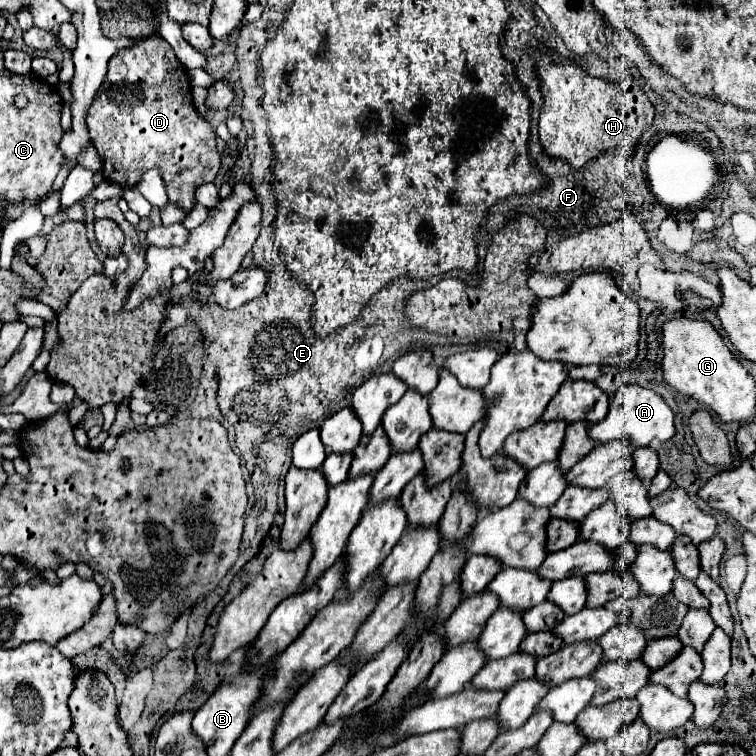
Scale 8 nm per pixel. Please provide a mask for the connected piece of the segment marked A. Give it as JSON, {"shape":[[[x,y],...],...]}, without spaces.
{"shape":[[[636,384],[622,386],[610,400],[610,408],[604,420],[596,422],[590,426],[590,438],[594,438],[598,444],[622,438],[622,436],[632,436],[632,446],[654,446],[658,448],[662,442],[670,440],[676,434],[674,428],[674,412],[670,406],[654,392]]]}

